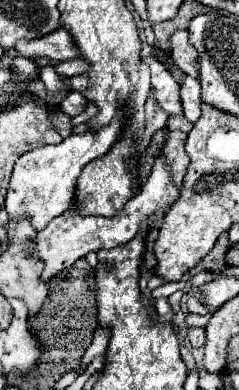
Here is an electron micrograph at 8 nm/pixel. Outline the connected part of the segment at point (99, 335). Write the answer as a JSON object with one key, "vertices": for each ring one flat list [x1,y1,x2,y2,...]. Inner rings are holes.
{"vertices":[[98,327,95,330,91,345,86,349,86,353,81,361,80,368,86,368,91,361,100,353,105,353,108,346,110,329]]}

